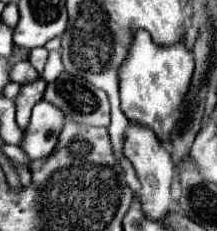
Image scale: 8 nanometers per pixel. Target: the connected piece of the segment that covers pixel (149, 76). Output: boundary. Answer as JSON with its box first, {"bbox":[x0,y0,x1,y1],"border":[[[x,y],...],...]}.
{"bbox":[119,30,193,142],"border":[[[145,30],[135,34],[129,50],[127,64],[119,72],[121,90],[121,110],[131,124],[145,124],[151,128],[159,142],[169,142],[171,132],[175,132],[175,120],[179,120],[179,108],[193,76],[193,52],[185,48],[185,42],[175,46],[157,46]]]}

